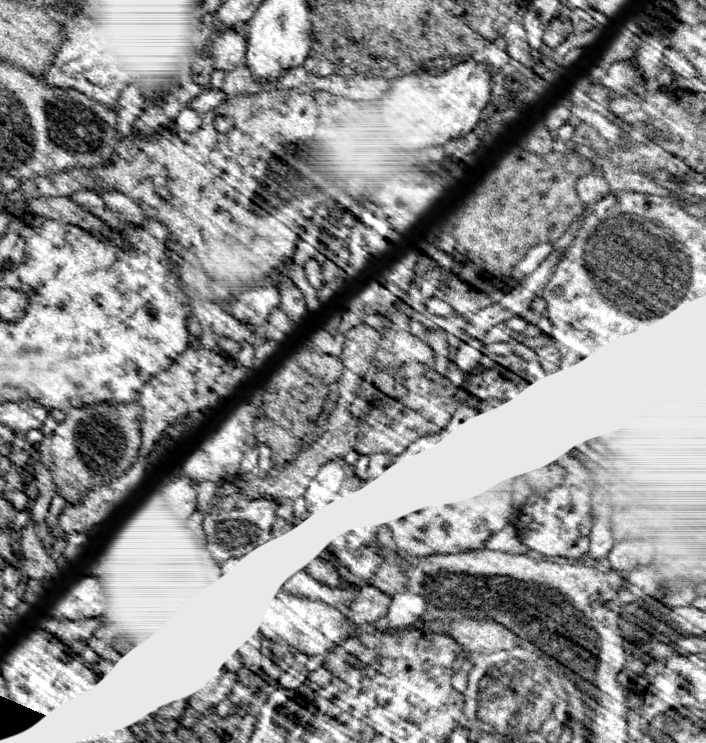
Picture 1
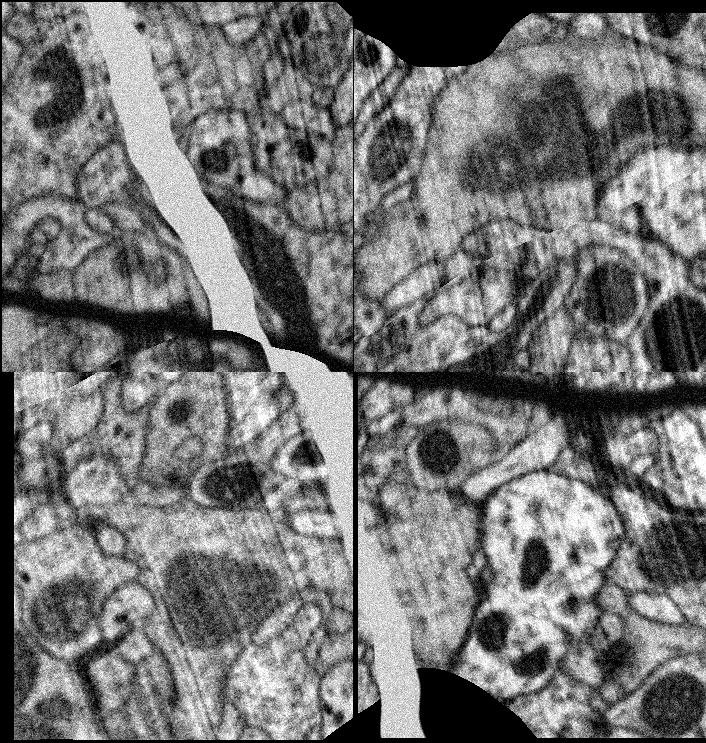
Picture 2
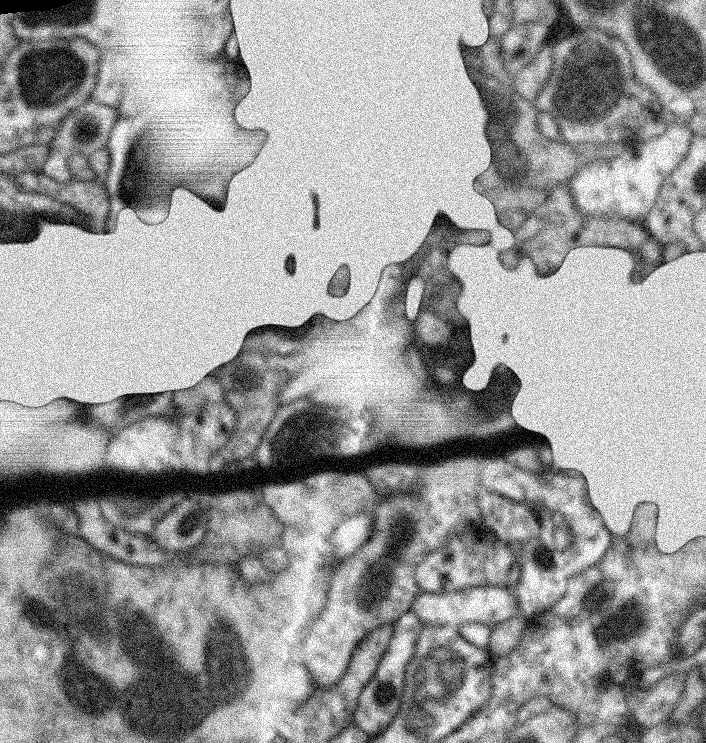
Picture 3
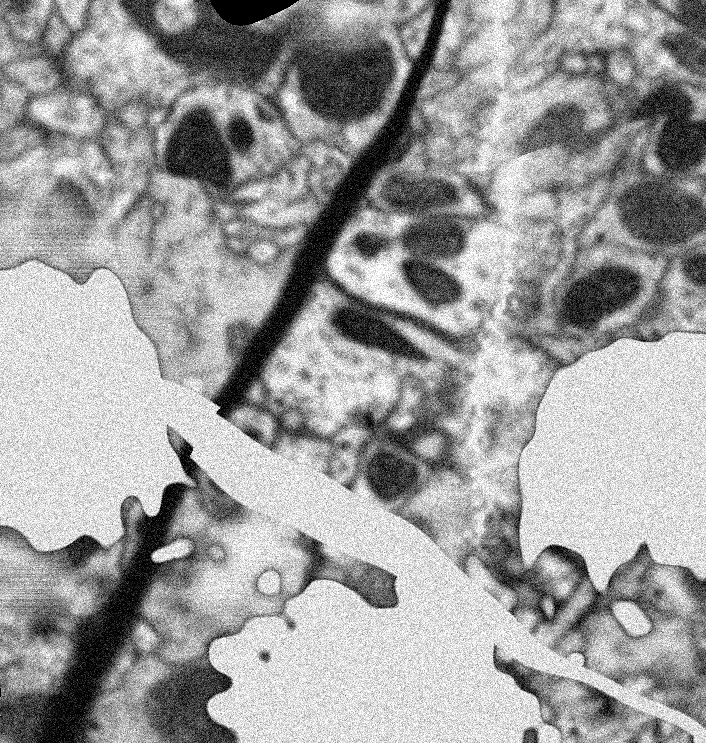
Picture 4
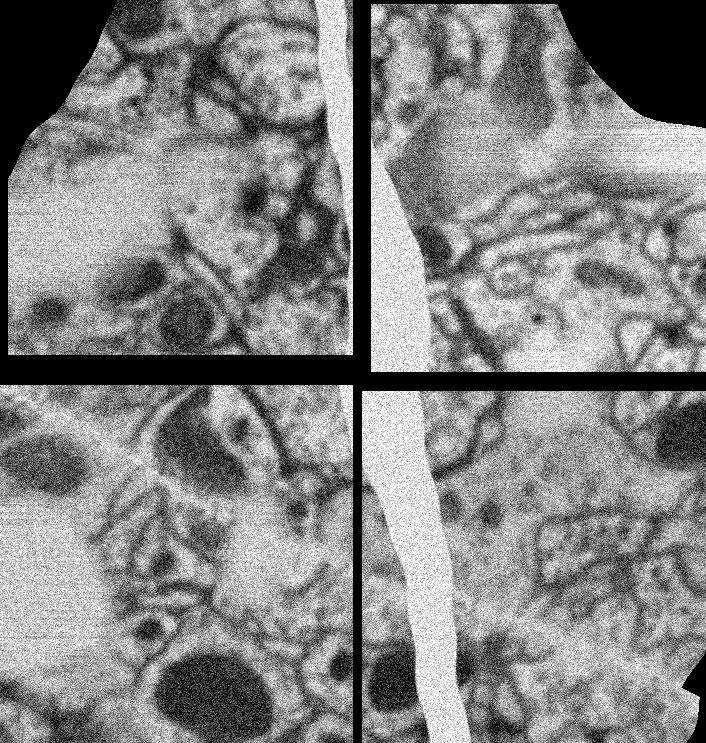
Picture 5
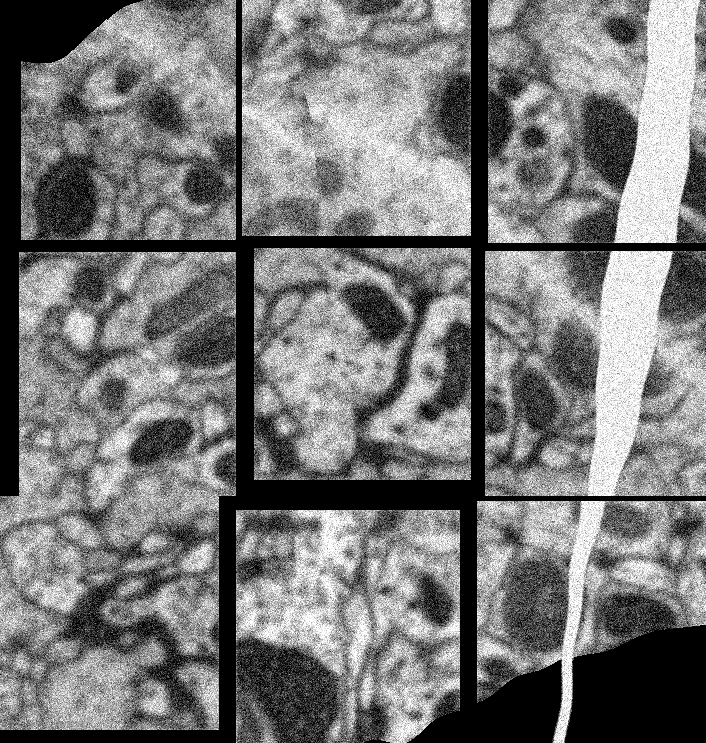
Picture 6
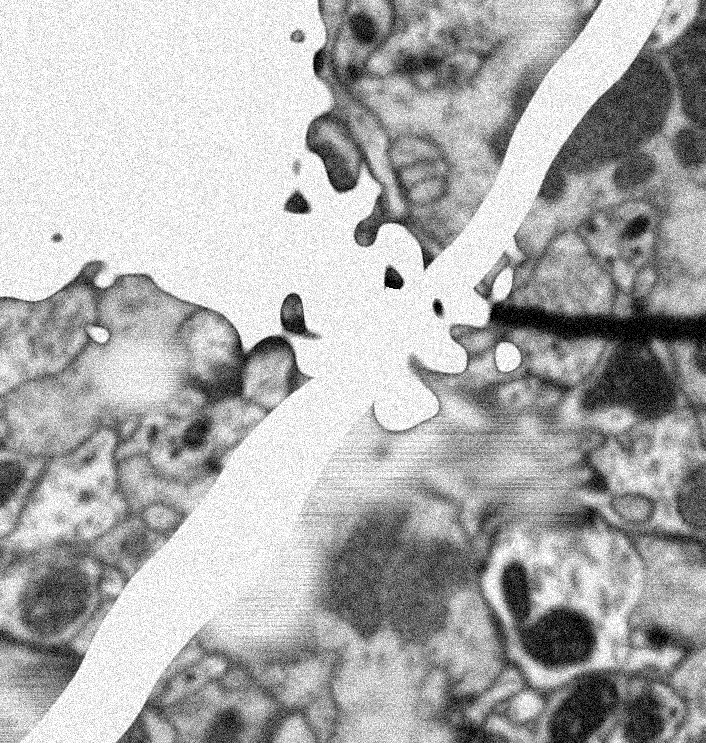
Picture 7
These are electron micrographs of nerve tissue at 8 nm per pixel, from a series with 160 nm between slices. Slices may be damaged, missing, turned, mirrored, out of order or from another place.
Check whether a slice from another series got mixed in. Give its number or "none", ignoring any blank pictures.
1

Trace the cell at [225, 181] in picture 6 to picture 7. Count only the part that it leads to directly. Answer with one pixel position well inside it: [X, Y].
[79, 499]

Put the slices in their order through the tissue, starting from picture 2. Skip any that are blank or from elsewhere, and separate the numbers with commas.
2, 3, 7, 5, 4, 6

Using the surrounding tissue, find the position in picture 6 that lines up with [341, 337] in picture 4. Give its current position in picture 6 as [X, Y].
[366, 326]

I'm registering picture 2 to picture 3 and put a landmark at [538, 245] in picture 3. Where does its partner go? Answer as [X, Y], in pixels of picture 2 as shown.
[152, 449]

